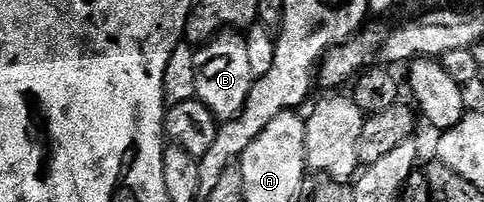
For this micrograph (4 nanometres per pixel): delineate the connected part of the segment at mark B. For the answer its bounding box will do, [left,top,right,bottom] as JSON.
[196,31,253,123]

